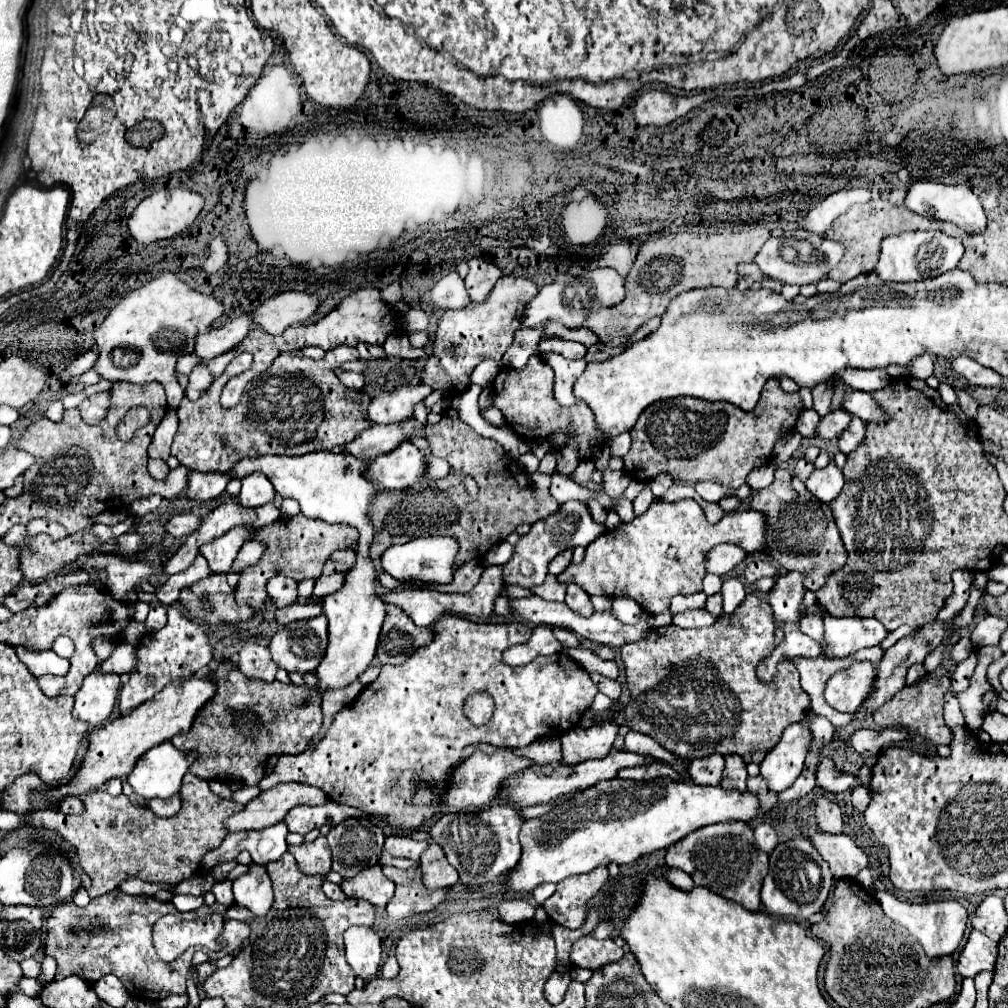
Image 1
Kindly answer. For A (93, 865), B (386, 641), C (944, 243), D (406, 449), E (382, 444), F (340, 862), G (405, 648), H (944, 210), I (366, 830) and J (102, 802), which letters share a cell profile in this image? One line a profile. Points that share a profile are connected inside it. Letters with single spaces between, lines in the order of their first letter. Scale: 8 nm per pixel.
A J
B G
C
D
E
F I
H

